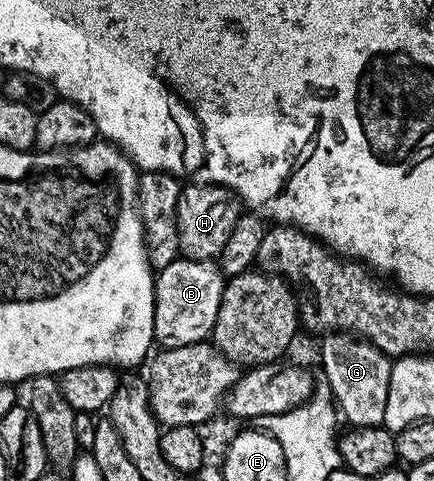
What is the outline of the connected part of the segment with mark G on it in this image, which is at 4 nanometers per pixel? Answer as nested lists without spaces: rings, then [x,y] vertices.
[[[329,333],[323,338],[320,345],[320,365],[324,368],[323,380],[328,390],[332,393],[333,402],[339,416],[349,422],[349,426],[358,429],[369,429],[375,425],[383,426],[386,415],[386,395],[388,394],[388,380],[392,370],[393,358],[387,357],[378,347],[374,347],[369,341],[361,341],[351,333]]]

